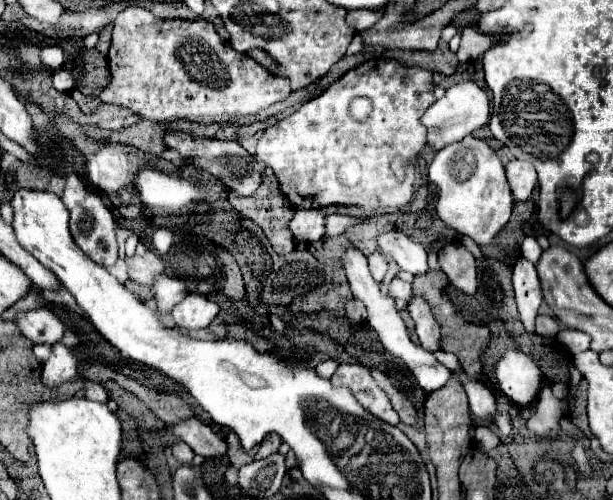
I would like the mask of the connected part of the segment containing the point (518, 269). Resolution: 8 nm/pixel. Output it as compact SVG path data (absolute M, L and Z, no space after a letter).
M523 256L513 266L513 288L515 288L521 322L527 332L535 332L535 318L543 298L541 298L541 286L535 266Z

